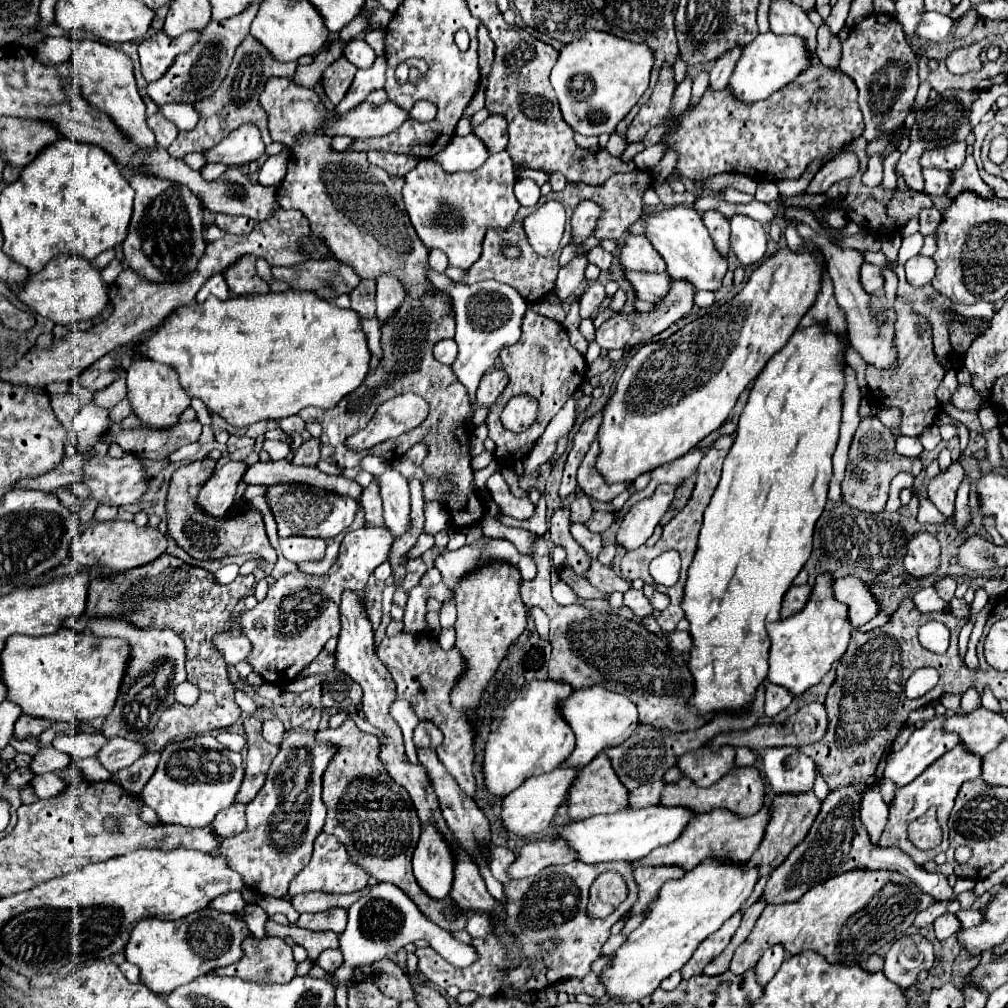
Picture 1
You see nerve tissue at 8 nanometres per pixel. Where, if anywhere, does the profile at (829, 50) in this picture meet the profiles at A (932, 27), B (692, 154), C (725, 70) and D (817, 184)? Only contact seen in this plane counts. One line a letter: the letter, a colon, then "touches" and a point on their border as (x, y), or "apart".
A: apart
B: touches (826, 65)
C: apart
D: apart

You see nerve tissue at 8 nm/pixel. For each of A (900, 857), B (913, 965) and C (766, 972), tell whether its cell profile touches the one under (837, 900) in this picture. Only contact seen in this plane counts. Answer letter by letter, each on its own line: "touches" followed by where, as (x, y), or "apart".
A: touches (861, 867)
B: touches (897, 939)
C: touches (769, 947)

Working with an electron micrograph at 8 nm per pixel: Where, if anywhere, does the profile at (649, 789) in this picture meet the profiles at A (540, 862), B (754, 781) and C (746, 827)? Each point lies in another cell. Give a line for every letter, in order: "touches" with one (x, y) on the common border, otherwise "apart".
A: apart
B: touches (661, 793)
C: apart

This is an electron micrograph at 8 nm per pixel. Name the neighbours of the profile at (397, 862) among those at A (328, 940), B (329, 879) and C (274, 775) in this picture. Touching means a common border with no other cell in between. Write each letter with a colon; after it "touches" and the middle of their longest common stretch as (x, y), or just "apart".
A: apart
B: touches (347, 852)
C: touches (322, 776)

